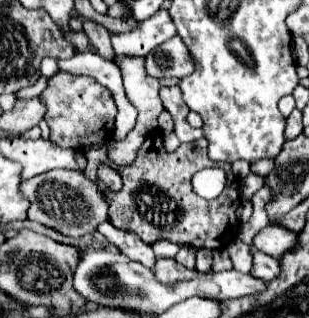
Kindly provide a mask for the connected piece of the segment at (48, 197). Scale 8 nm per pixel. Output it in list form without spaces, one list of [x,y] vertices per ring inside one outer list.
[[[53,169],[49,173],[41,173],[37,177],[25,179],[21,183],[21,193],[29,199],[29,211],[27,217],[33,221],[39,221],[47,227],[53,227],[69,237],[81,237],[93,229],[105,219],[107,215],[107,203],[103,199],[103,193],[97,189],[93,181],[89,181],[81,171],[75,169]]]

